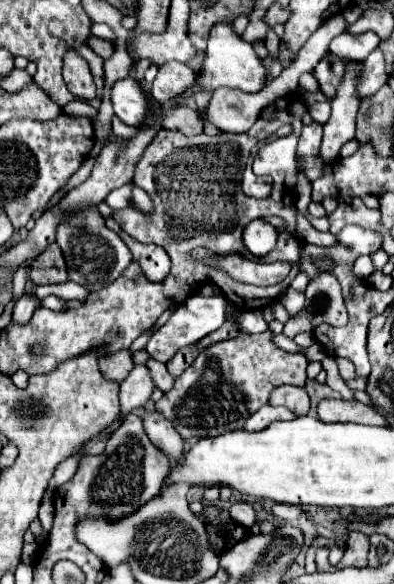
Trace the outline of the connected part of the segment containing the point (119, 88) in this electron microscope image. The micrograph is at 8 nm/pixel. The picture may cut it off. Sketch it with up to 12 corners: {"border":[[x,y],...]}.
{"border":[[131,77],[111,89],[115,115],[139,127],[151,113],[149,95]]}

